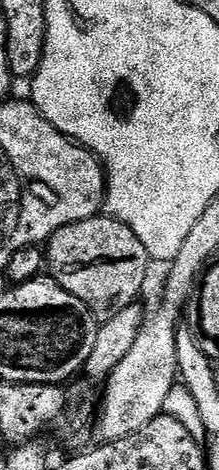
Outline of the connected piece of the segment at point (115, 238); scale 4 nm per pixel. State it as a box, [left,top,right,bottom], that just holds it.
[45,216,149,320]

